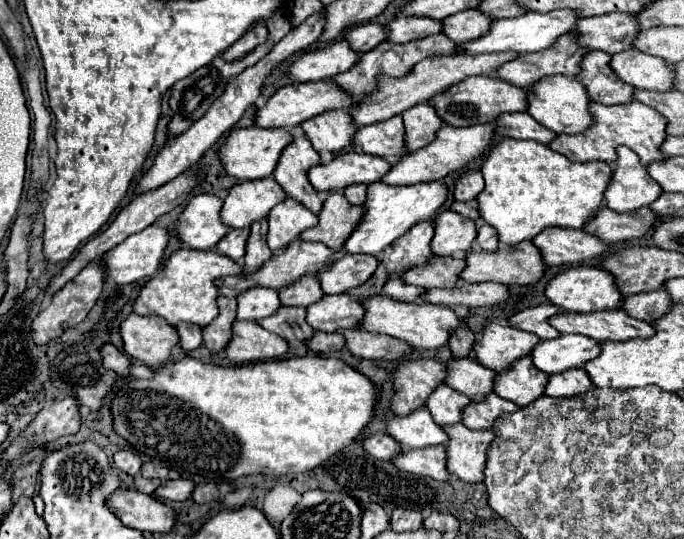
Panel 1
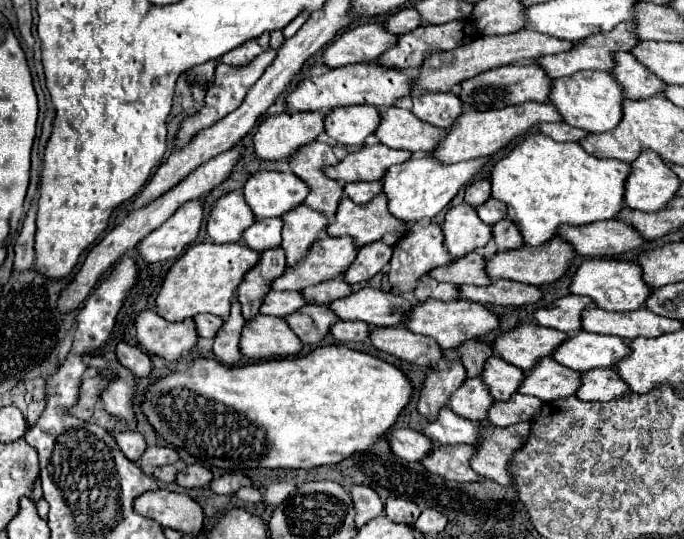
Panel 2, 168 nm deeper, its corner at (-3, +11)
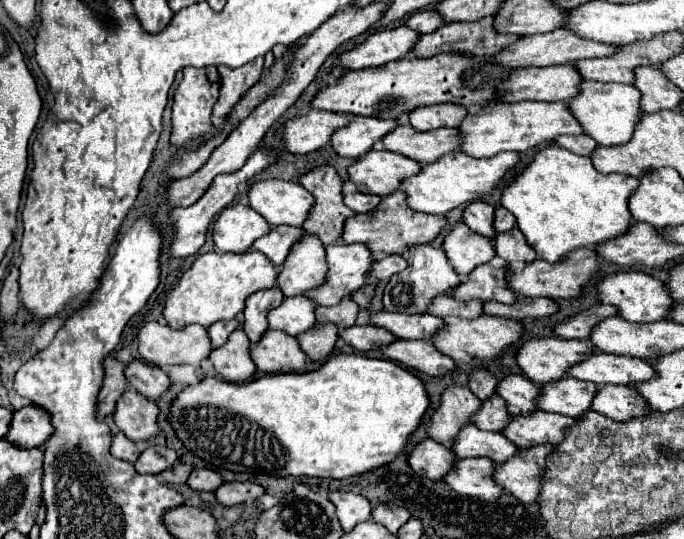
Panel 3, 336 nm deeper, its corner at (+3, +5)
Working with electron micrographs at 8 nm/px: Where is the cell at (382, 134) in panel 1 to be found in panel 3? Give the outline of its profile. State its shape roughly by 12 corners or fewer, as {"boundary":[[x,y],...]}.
{"boundary":[[400,124],[388,150],[432,164],[462,144],[458,128],[416,132]]}

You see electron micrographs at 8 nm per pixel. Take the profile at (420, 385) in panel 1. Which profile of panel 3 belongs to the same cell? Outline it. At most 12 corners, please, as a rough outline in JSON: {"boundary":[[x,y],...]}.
{"boundary":[[448,386],[428,434],[452,446],[482,406],[470,388]]}

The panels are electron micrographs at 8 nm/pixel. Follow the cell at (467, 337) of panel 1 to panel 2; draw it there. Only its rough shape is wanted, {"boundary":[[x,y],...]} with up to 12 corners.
{"boundary":[[476,338],[458,346],[468,378],[480,376],[492,348]]}

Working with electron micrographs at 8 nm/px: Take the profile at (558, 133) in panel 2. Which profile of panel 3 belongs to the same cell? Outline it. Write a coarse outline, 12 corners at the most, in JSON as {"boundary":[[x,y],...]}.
{"boundary":[[562,136],[558,146],[590,156],[596,150],[596,142],[586,136]]}

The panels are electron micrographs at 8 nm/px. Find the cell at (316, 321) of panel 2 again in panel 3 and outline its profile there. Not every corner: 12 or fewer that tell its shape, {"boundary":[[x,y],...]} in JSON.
{"boundary":[[318,324],[298,336],[300,348],[312,362],[334,352],[338,328]]}

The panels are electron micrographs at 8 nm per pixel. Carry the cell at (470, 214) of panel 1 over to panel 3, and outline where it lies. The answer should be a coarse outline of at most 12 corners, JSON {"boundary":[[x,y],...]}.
{"boundary":[[496,208],[494,228],[498,232],[516,226],[514,214],[506,208]]}

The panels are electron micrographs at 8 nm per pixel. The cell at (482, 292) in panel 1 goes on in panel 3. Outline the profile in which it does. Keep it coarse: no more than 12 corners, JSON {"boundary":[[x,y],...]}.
{"boundary":[[520,296],[516,304],[486,302],[486,314],[544,318],[560,310],[550,298]]}

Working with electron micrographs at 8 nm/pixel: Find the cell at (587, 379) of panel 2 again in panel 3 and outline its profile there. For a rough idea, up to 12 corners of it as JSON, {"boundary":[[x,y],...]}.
{"boundary":[[600,386],[592,410],[616,422],[654,412],[632,386]]}

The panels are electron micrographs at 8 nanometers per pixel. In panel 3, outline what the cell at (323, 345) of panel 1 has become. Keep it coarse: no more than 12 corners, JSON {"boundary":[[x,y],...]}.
{"boundary":[[380,326],[340,330],[356,350],[368,352],[396,340]]}

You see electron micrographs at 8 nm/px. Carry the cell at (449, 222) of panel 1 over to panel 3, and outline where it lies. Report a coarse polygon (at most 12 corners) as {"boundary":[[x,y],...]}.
{"boundary":[[464,222],[448,232],[444,252],[466,278],[496,256],[492,240]]}

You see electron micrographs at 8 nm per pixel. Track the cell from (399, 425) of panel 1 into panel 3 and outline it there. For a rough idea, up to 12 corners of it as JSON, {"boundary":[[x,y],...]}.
{"boundary":[[466,426],[454,440],[458,458],[506,462],[520,448],[504,434]]}

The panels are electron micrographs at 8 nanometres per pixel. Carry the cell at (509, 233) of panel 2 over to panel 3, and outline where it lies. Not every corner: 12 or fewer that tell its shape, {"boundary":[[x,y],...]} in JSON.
{"boundary":[[512,228],[494,240],[506,262],[534,262],[526,236]]}

